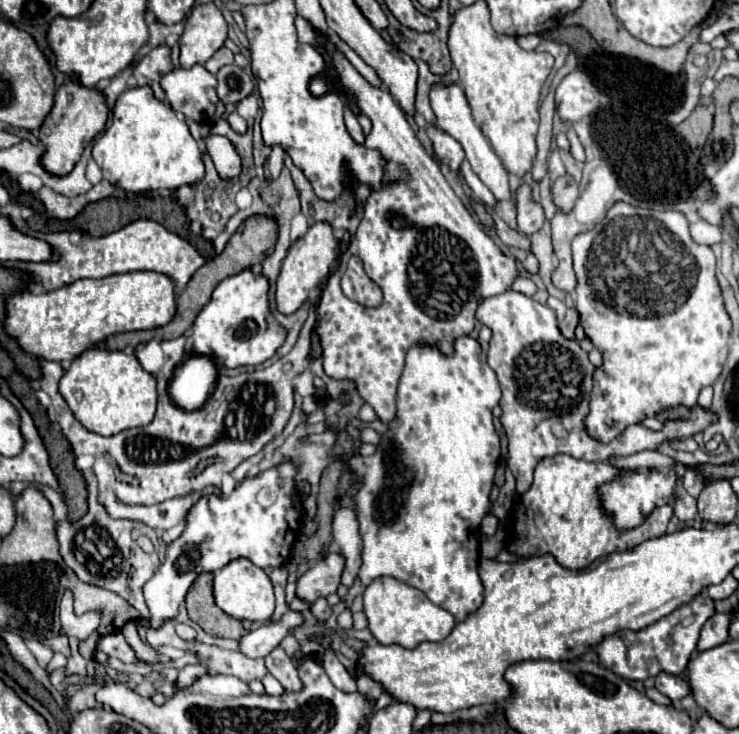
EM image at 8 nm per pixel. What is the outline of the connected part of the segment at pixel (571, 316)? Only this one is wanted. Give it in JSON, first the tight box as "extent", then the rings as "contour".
{"extent":[559,308,579,338],"contour":[[[569,308],[567,310],[567,316],[559,322],[559,328],[563,332],[563,336],[567,338],[575,338],[575,328],[579,324],[579,312],[575,308]]]}

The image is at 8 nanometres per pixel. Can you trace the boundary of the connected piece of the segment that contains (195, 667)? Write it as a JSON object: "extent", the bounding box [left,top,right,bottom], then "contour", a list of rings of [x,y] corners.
{"extent":[177,664,209,688],"contour":[[[191,664],[191,666],[181,668],[179,678],[177,678],[179,688],[187,688],[187,686],[191,686],[199,676],[203,676],[203,674],[207,674],[207,672],[209,672],[209,668],[207,668],[207,666],[201,666],[201,664]]]}

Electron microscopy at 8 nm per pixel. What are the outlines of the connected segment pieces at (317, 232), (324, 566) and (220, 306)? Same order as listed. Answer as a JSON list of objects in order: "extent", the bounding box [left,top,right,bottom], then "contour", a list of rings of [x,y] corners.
[{"extent":[275,222,339,314],"contour":[[[315,222],[307,230],[305,236],[301,236],[297,242],[291,244],[291,248],[283,260],[281,276],[277,280],[277,290],[275,290],[279,312],[283,312],[283,314],[295,312],[307,300],[307,296],[309,296],[307,292],[329,278],[331,268],[339,256],[337,250],[339,250],[337,238],[333,234],[333,226],[329,222]]]},{"extent":[297,552,345,604],"contour":[[[331,552],[325,560],[319,560],[315,566],[311,566],[297,582],[297,598],[313,604],[317,598],[337,592],[343,562],[345,560],[341,554]]]},{"extent":[193,268,287,366],"contour":[[[251,268],[225,278],[213,292],[211,302],[193,324],[193,350],[215,358],[219,366],[255,366],[269,360],[285,342],[287,328],[273,320],[269,310],[269,280]]]}]

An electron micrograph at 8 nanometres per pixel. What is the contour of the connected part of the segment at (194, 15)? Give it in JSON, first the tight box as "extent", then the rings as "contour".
{"extent":[179,2,227,68],"contour":[[[213,2],[197,4],[191,10],[191,14],[187,16],[185,32],[181,34],[181,40],[179,40],[179,46],[181,46],[179,62],[181,62],[181,66],[191,68],[195,64],[205,64],[223,46],[225,40],[227,40],[227,22],[225,22],[221,10]]]}

